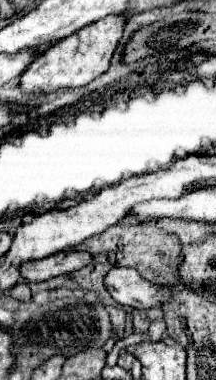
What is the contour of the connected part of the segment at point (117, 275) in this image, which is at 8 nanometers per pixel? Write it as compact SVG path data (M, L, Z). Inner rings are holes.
M113 267L105 275L105 289L111 297L133 309L151 309L169 299L169 289L161 289L145 281L133 267Z

